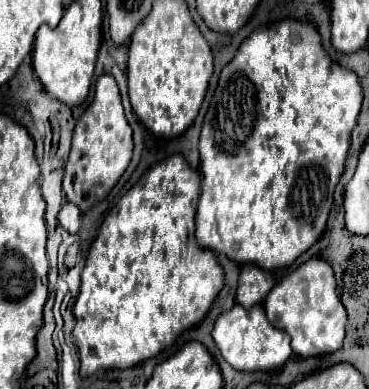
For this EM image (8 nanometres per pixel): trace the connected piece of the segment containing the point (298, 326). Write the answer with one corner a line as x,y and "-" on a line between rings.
319,257
305,261
295,271
277,281
263,307
271,325
285,329
291,335
291,347
299,357
333,353
343,345
347,311
337,295
337,281
331,265

